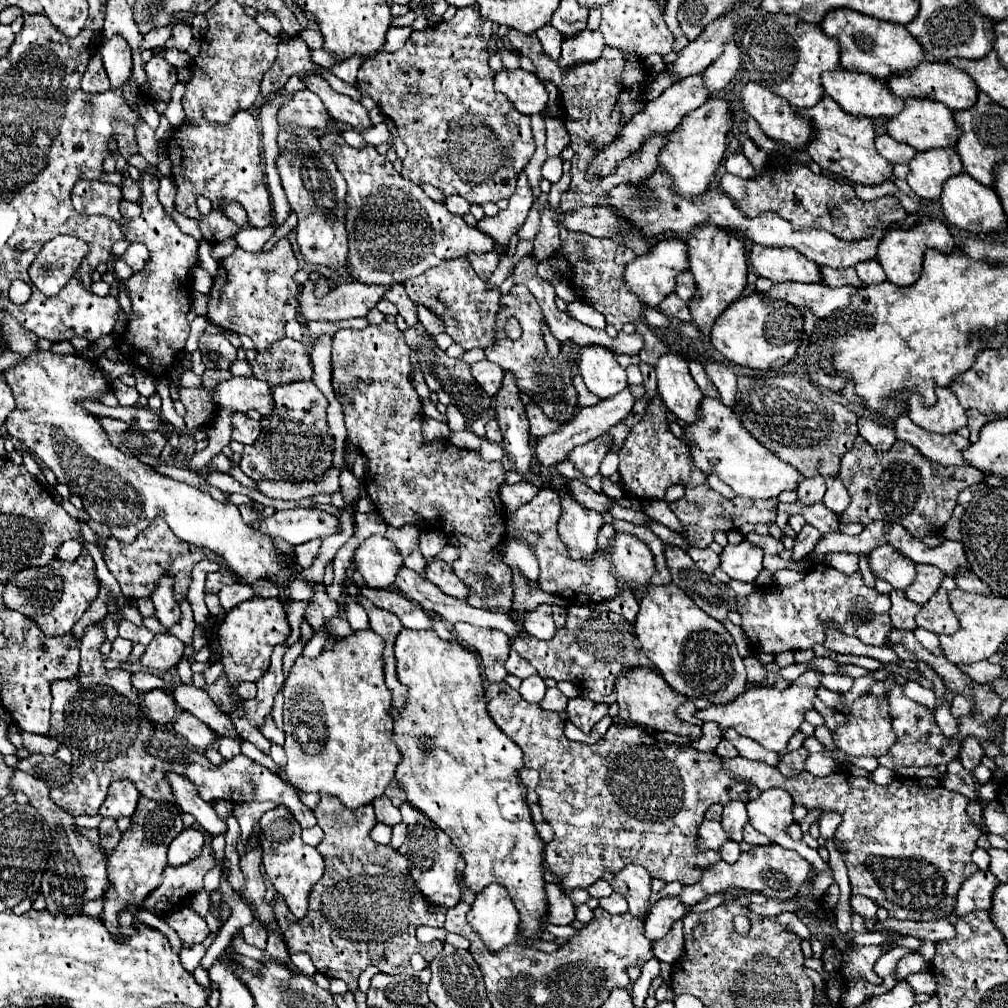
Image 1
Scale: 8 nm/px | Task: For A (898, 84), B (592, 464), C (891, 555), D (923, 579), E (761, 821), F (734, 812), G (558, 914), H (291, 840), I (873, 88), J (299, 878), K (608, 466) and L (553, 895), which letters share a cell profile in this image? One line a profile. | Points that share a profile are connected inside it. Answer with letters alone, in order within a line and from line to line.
A
B
C
D
E
F
G L
H J
I
K

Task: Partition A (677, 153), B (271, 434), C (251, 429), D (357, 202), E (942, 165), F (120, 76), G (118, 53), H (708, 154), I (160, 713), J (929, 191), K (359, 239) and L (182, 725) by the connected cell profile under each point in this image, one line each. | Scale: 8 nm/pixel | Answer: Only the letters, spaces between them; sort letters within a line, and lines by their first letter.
A H
B
C
D K
E J
F G
I
L

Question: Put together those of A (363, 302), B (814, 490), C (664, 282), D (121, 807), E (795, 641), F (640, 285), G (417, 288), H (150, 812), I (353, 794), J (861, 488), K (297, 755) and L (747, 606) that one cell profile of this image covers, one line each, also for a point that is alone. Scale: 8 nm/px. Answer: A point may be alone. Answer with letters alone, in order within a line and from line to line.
A
B
C F
D
E L
G
H
I K
J

